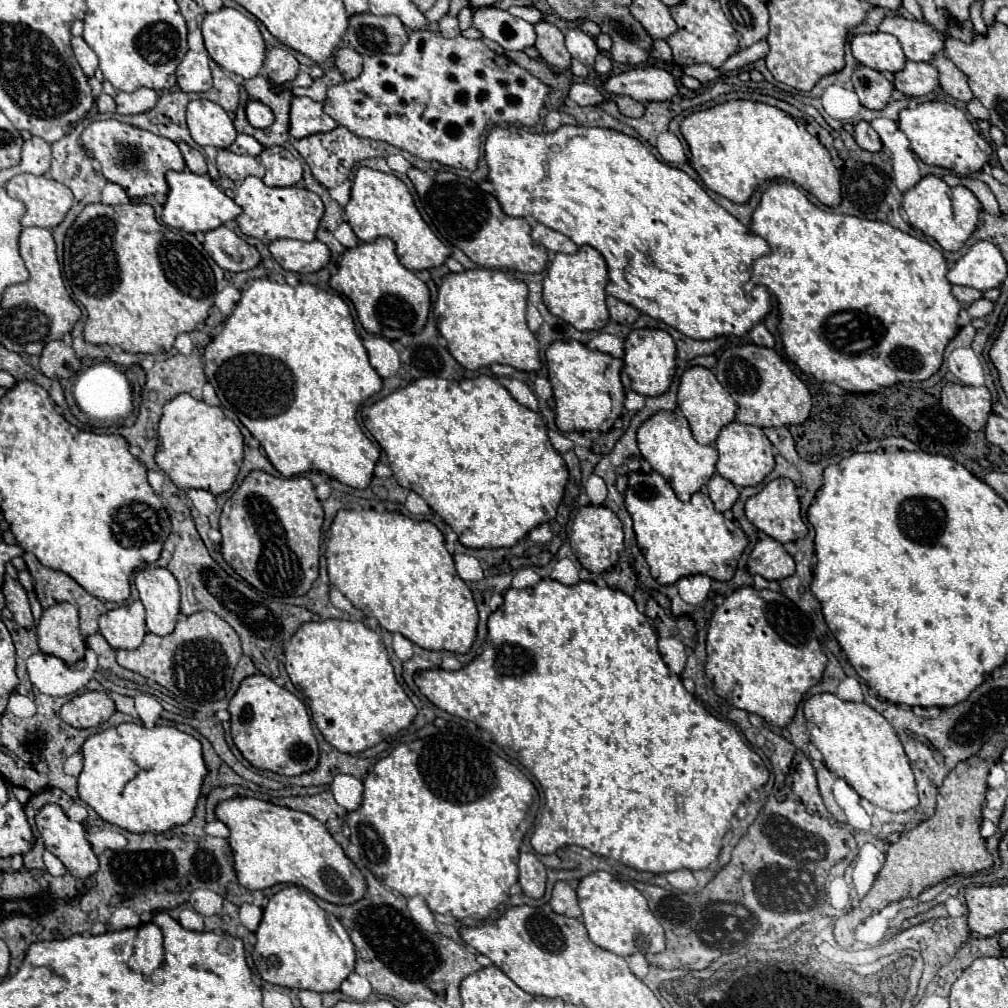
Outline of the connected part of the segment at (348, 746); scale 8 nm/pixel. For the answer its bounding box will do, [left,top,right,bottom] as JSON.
[284,620,416,754]

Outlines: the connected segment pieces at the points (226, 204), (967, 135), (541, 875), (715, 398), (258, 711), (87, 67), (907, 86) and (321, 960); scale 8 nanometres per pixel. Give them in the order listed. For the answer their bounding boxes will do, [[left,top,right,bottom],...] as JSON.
[[162,170,242,232],[898,102,992,176],[520,852,546,898],[678,366,738,444],[228,674,318,776],[72,36,98,76],[894,62,938,96],[252,886,356,994]]

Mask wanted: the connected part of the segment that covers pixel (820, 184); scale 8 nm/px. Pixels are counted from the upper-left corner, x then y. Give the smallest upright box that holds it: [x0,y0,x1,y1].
[680,100,840,206]

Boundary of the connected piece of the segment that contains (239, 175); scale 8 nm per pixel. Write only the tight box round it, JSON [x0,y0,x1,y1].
[216,150,264,184]

